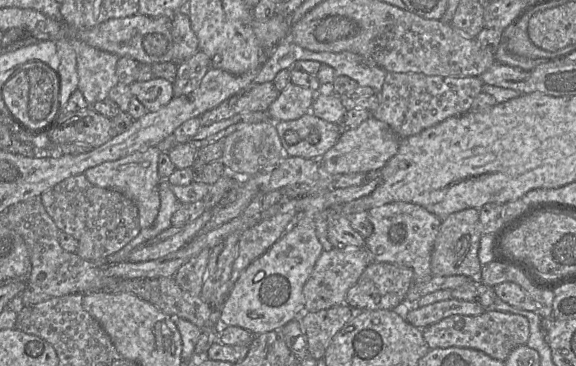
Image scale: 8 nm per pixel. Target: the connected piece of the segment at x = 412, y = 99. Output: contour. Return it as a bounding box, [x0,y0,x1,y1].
[371,72,485,137]

